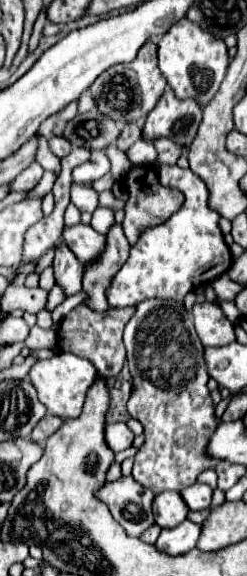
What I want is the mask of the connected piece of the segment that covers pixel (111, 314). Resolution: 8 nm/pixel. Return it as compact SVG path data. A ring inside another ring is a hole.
M79 305L59 323L57 345L61 351L89 359L103 377L115 377L125 363L123 327L131 319L133 311L135 311L133 307L127 307L127 309L109 309L105 313L97 313L89 311L85 305Z

